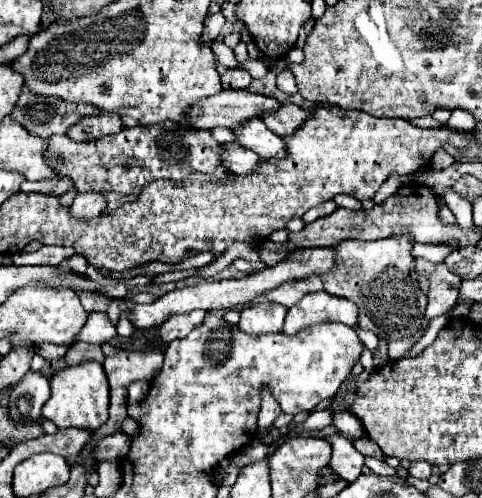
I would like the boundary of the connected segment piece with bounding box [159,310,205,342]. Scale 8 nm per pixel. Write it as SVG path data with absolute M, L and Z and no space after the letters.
M189 312L189 314L179 314L179 316L171 316L161 328L159 328L159 336L163 342L173 342L177 338L185 338L195 326L199 326L203 322L205 312Z

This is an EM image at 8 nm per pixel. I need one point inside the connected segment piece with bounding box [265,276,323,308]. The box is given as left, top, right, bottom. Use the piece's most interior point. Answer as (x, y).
(287, 294)

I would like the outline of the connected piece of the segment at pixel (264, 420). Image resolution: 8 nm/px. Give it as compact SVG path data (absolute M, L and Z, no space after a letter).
M263 394L263 398L261 398L261 410L259 410L259 420L257 420L257 424L261 426L261 428L265 428L265 426L273 426L273 422L275 422L275 418L281 414L281 408L279 408L279 402L271 396L271 394Z

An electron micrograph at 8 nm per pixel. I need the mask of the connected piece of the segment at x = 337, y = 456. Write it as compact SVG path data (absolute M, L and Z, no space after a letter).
M331 434L325 436L325 440L333 446L333 454L331 454L331 468L335 468L335 472L347 480L353 482L363 468L363 454L359 454L353 446L353 442L341 434Z

